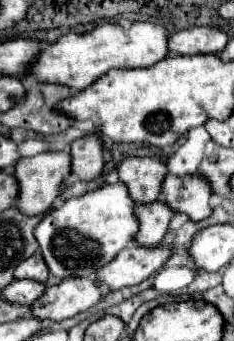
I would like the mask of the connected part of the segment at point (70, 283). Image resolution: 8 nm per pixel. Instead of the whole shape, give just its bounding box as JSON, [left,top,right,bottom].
[31,277,109,321]

